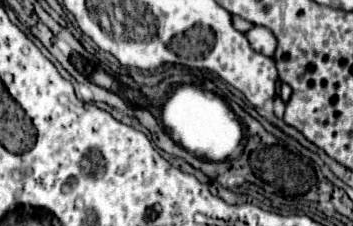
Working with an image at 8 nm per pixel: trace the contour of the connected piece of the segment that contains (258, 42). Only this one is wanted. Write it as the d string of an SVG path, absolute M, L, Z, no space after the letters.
M253 27L249 31L245 31L245 37L249 41L249 45L257 51L257 53L263 53L263 55L273 55L275 51L275 39L273 39L273 33L267 29L267 27Z

